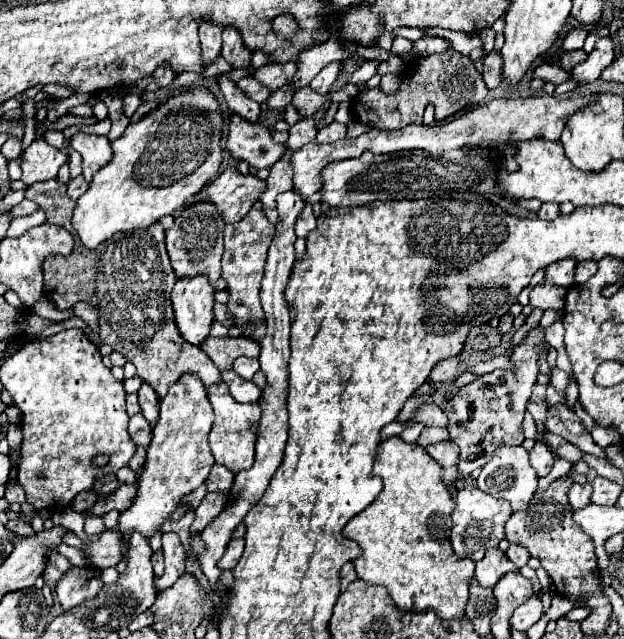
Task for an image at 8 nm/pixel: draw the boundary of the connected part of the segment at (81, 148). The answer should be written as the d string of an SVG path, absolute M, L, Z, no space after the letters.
M75 133L71 137L71 147L83 157L83 177L87 179L87 183L105 163L113 159L111 143L105 135Z

